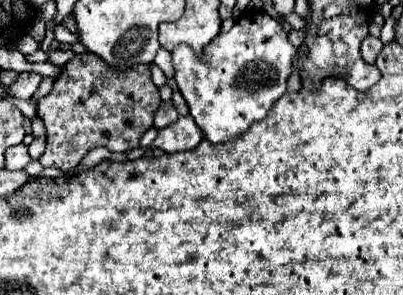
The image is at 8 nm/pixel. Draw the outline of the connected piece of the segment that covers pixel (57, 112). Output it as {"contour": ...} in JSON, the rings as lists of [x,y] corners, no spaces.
{"contour":[[[74,55],[54,81],[52,91],[38,101],[38,117],[46,127],[46,151],[38,161],[44,167],[68,171],[94,147],[108,147],[112,153],[132,151],[152,127],[152,115],[160,101],[160,91],[150,77],[150,65],[142,63],[126,73],[116,73],[96,55]]]}

